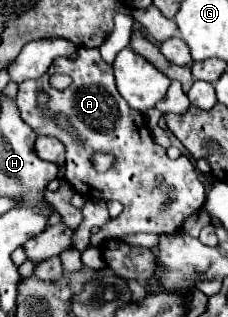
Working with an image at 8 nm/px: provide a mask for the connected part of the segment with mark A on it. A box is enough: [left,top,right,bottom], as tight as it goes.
[17,49,205,245]

